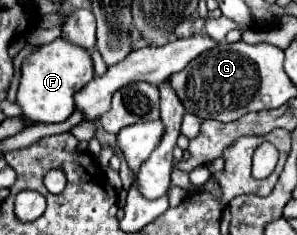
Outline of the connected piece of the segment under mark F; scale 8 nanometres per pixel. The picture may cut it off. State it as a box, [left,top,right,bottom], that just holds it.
[16,38,94,122]

